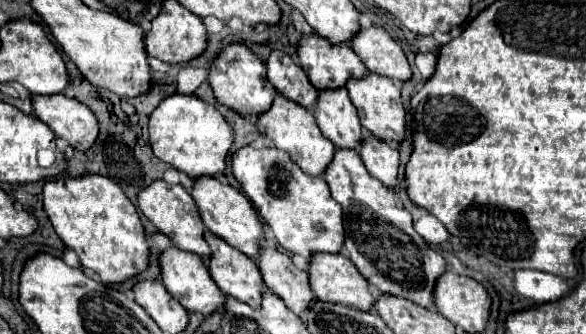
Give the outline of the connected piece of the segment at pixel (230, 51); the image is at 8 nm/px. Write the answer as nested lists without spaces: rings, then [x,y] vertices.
[[[232,42],[228,44],[220,54],[218,58],[212,62],[210,66],[210,74],[208,74],[208,82],[214,90],[214,96],[220,104],[224,106],[230,106],[232,110],[240,112],[242,116],[246,114],[260,114],[260,112],[266,112],[266,108],[270,108],[274,96],[276,96],[276,90],[274,86],[268,84],[266,80],[266,66],[262,60],[258,60],[248,46],[244,44],[238,44],[238,42]]]

